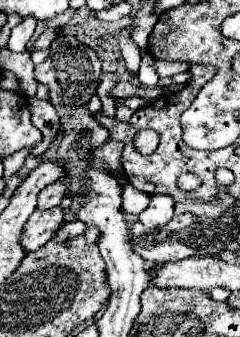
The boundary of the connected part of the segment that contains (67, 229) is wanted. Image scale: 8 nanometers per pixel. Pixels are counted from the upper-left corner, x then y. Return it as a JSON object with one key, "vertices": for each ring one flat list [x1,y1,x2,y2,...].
{"vertices":[[80,221,64,223,64,225,60,227,60,231,54,235,54,241,56,241,56,243,66,243,66,241,78,237,78,235,84,235,87,228,88,227,84,225,84,223,80,223]]}

